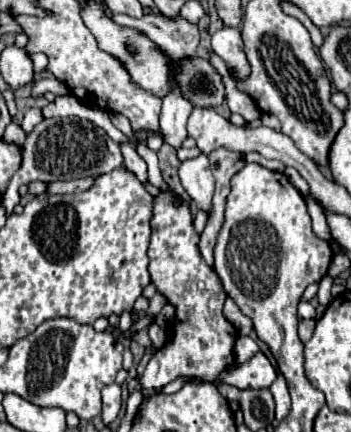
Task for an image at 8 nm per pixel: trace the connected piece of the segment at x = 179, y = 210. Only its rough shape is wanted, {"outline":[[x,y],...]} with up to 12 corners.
{"outline":[[154,196],[148,272],[176,308],[144,398],[234,364],[228,296],[188,202]]}

